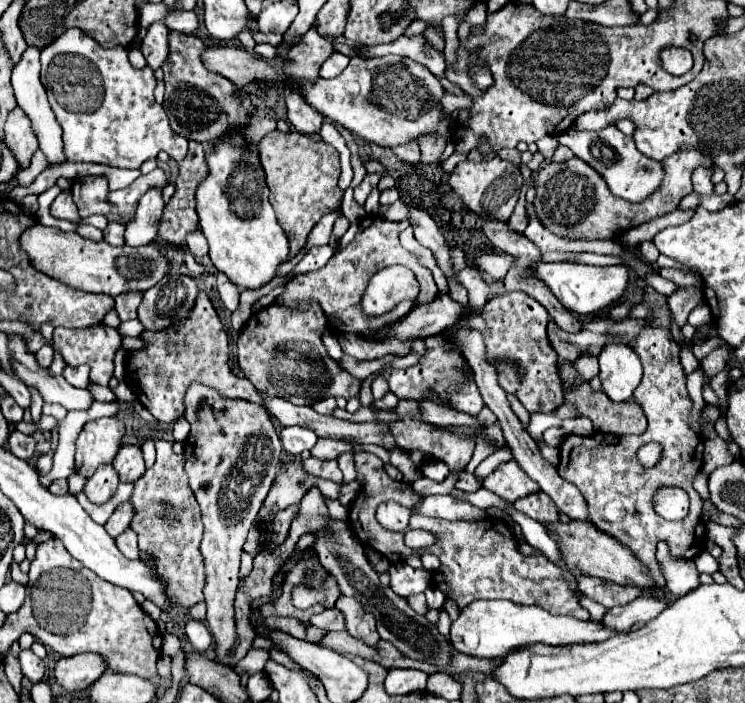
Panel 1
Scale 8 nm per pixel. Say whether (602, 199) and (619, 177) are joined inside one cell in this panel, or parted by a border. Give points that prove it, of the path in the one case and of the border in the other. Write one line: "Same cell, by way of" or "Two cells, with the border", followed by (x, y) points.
Two cells, with the border (583, 160), (602, 176), (603, 181), (606, 181), (610, 192), (615, 197), (637, 204), (645, 202), (652, 194), (656, 193)

